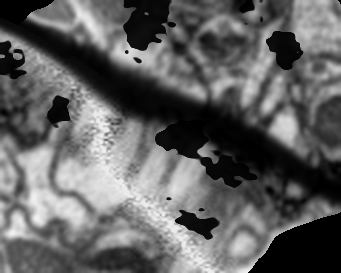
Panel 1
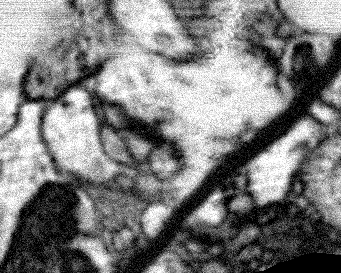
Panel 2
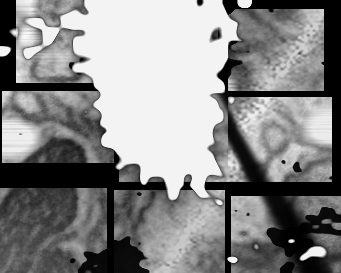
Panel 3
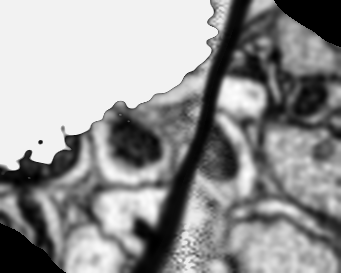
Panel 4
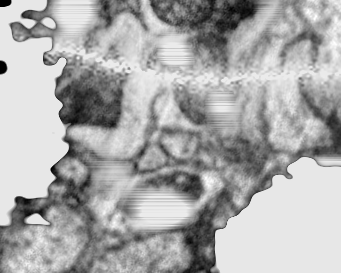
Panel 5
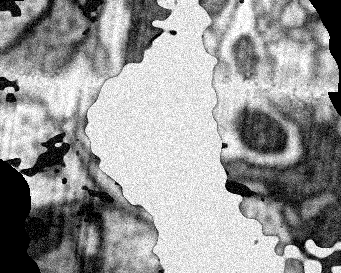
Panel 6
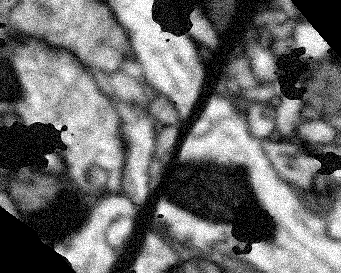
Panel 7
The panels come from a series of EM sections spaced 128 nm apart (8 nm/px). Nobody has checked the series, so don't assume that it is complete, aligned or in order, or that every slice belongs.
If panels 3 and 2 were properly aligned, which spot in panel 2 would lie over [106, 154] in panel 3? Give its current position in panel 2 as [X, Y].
[108, 197]

